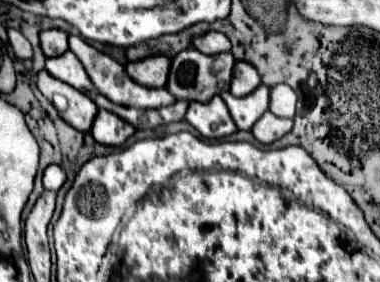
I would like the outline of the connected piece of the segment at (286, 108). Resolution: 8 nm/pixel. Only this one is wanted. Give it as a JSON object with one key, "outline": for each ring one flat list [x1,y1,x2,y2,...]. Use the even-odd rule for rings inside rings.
{"outline":[[280,83,270,87,270,107,268,111,272,111,278,117,294,117,294,109,296,109,296,93]]}

